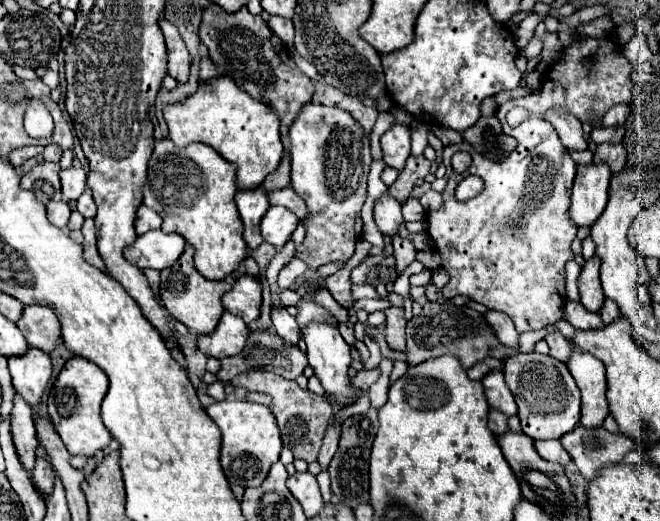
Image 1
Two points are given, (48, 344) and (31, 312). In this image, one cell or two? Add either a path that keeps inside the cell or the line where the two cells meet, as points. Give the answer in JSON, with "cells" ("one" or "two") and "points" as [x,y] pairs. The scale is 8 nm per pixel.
{"cells":"one","points":[[46,342]]}

